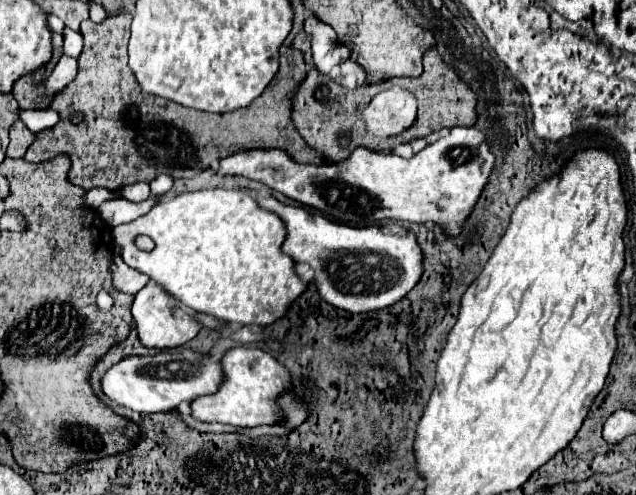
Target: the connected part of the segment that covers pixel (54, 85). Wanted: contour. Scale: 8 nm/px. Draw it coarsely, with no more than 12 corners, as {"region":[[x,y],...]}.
{"region":[[62,55],[44,83],[52,93],[62,91],[78,73],[78,61]]}

